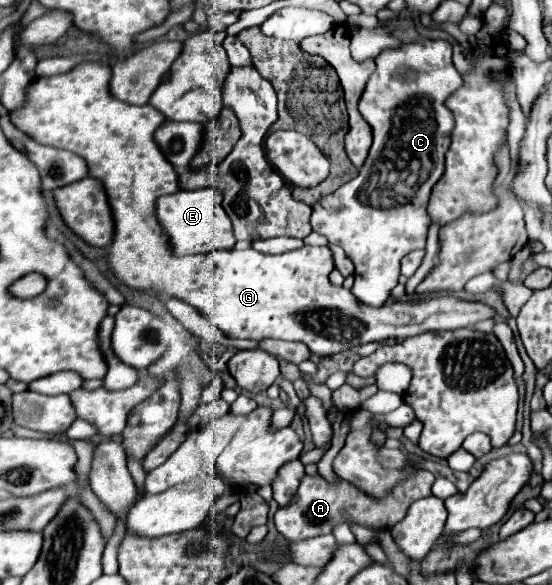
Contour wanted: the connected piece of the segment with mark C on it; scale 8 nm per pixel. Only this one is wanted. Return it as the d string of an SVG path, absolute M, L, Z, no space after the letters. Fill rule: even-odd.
M419 40L397 50L385 50L375 62L377 70L369 78L359 100L359 112L373 128L371 152L357 178L343 184L333 194L323 196L313 206L311 226L313 232L327 236L331 244L339 244L355 264L355 284L351 290L355 298L369 306L383 306L397 286L401 258L417 248L425 248L431 222L427 216L427 202L433 186L443 176L445 152L451 144L453 114L443 102L463 84L463 80L451 62L451 44L447 40Z

